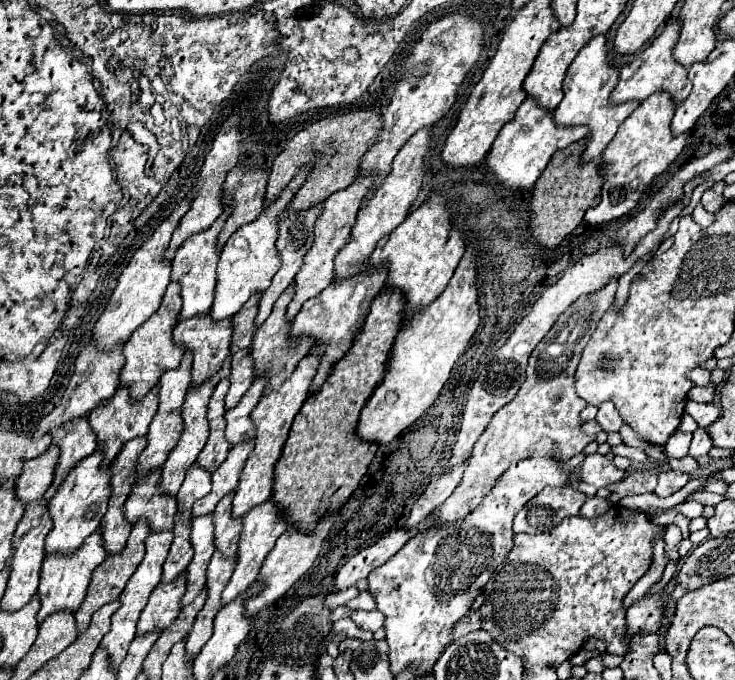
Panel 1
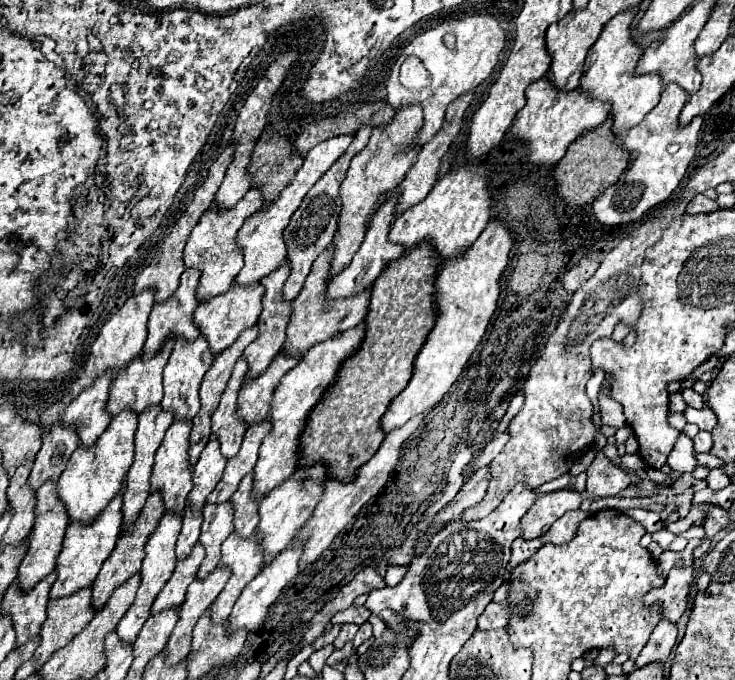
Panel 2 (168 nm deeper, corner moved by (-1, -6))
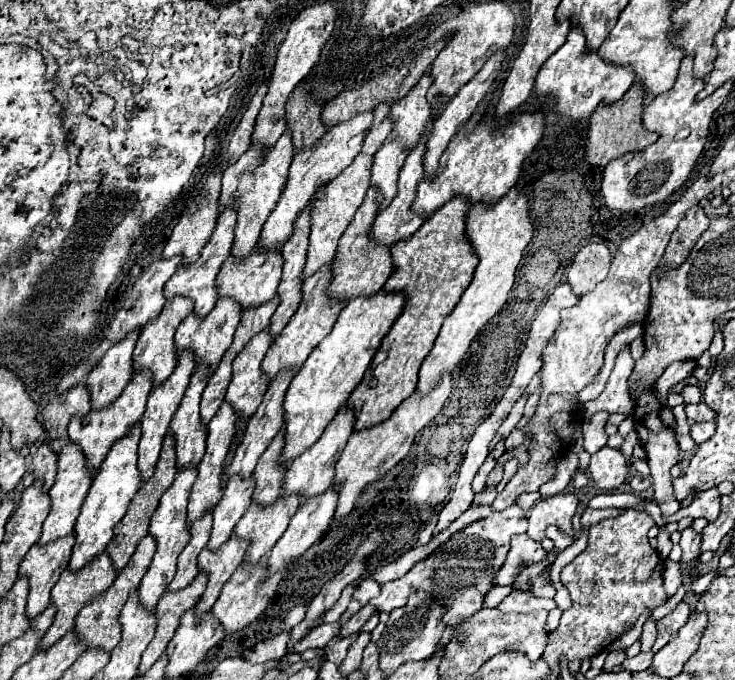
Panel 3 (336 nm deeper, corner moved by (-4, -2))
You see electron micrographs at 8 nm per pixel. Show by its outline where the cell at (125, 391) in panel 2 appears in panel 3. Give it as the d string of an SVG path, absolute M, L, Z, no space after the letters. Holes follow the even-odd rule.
M171 299L171 303L165 303L163 311L155 319L151 319L151 323L147 323L147 327L141 329L141 335L139 335L139 341L135 347L135 355L133 355L133 365L135 365L135 371L149 369L153 373L155 385L161 385L173 373L173 369L177 365L173 335L175 335L177 325L187 315L191 315L191 299Z

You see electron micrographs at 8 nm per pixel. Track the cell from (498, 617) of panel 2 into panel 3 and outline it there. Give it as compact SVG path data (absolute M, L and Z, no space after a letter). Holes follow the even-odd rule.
M513 591L509 597L505 597L497 609L503 611L503 613L511 613L511 611L517 611L517 613L529 613L529 611L537 611L537 609L555 609L555 601L553 599L539 599L539 597L533 597L531 593L527 591Z

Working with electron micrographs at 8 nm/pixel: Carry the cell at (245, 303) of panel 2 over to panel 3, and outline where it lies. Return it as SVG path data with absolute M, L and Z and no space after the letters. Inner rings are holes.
M257 243L255 251L251 251L251 255L247 257L247 263L235 263L235 259L231 259L231 255L223 261L221 273L217 277L219 297L233 297L241 303L243 309L263 305L277 293L277 285L281 281L281 271L283 271L281 251L271 251L271 255L263 255L263 251L259 251L259 243Z

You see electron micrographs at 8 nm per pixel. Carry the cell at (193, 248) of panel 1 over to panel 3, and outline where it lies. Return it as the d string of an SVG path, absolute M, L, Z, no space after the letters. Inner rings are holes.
M285 131L279 141L273 147L263 147L251 143L251 147L241 155L241 159L227 167L223 173L223 191L219 197L219 211L233 205L239 211L239 221L235 229L235 243L231 253L235 257L247 257L249 251L259 241L259 231L263 227L263 219L271 213L271 207L279 201L279 195L283 191L283 183L287 183L287 171L293 159L293 143L291 143L291 131ZM267 149L267 151L263 151Z

